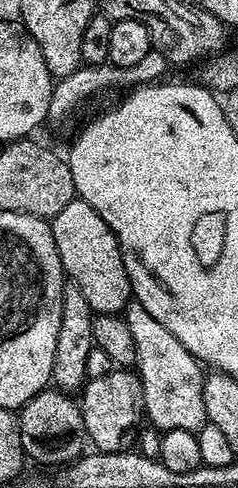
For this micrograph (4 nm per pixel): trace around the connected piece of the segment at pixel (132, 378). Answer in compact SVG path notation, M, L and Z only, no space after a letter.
M112 370L101 378L90 378L81 389L83 421L87 431L86 439L91 440L100 452L126 452L135 440L139 423L144 423L143 381L134 371Z

